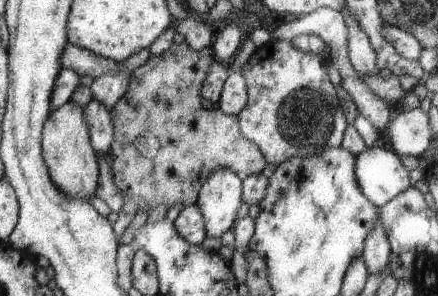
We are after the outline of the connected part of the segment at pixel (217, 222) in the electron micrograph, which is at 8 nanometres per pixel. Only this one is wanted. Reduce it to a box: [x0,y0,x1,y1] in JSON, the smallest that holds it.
[196,168,242,239]

